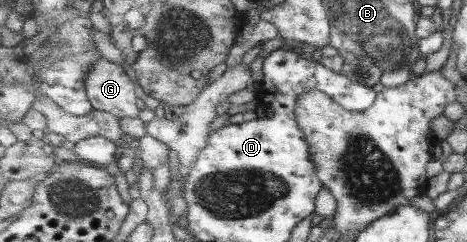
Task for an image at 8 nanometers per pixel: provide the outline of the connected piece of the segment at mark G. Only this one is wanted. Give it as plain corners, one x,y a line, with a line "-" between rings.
101,57
89,69
86,85
94,110
113,113
120,120
142,114
132,78
120,64

